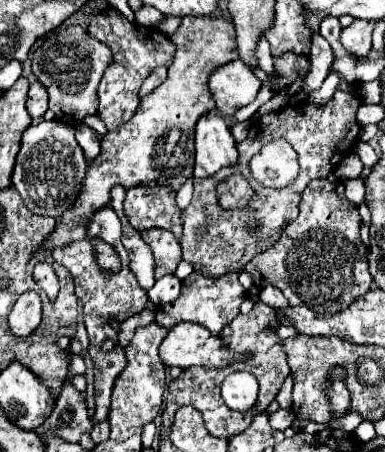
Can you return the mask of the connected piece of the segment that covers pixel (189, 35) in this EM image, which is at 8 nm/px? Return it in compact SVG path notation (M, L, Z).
M185 16L179 30L171 36L171 42L177 46L177 50L175 50L175 56L173 56L173 64L169 66L167 80L159 88L155 88L151 94L141 98L137 114L127 124L123 124L117 130L109 132L101 140L99 156L87 164L87 174L83 178L83 190L81 190L79 198L75 200L75 204L69 210L63 212L63 216L57 220L55 230L43 240L41 248L35 250L35 254L53 252L53 250L63 248L71 242L79 242L79 240L87 238L87 222L91 220L91 214L95 214L95 210L101 210L103 206L111 206L111 194L109 192L115 184L121 184L125 190L131 190L131 188L141 186L141 184L145 186L145 184L151 184L151 182L159 182L159 186L169 186L171 190L177 190L187 180L193 178L195 122L199 120L199 116L203 116L203 114L207 114L215 108L213 96L211 96L209 86L207 86L207 76L213 68L223 66L231 60L237 60L239 52L237 52L237 42L235 42L235 28L225 18Z

